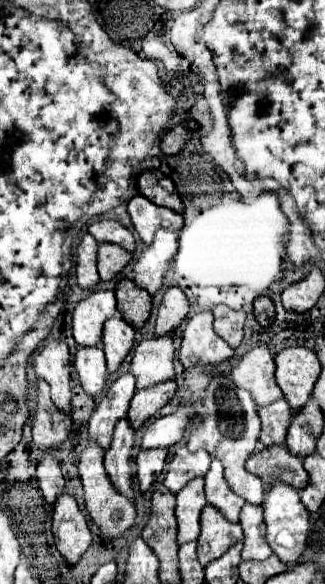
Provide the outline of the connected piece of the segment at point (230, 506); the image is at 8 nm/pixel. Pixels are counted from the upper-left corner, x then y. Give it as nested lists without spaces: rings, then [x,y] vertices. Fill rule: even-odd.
[[[212,458],[212,466],[204,476],[206,480],[206,500],[212,502],[212,506],[216,506],[230,522],[238,522],[238,514],[244,506],[244,498],[240,498],[238,494],[234,494],[224,478],[224,468],[222,462],[218,458]]]

